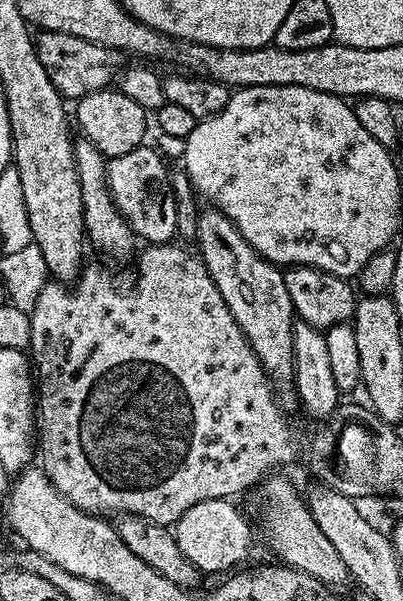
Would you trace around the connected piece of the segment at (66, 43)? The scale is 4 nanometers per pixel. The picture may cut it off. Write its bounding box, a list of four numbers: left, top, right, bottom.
[36,31,124,101]

